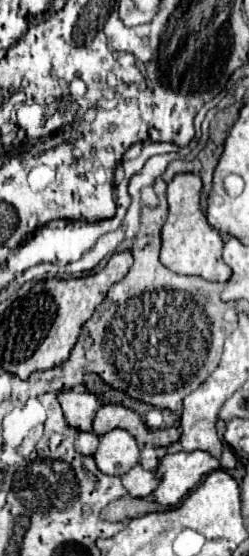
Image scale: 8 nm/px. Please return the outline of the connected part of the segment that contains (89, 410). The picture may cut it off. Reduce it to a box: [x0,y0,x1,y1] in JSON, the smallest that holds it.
[57,390,99,432]

